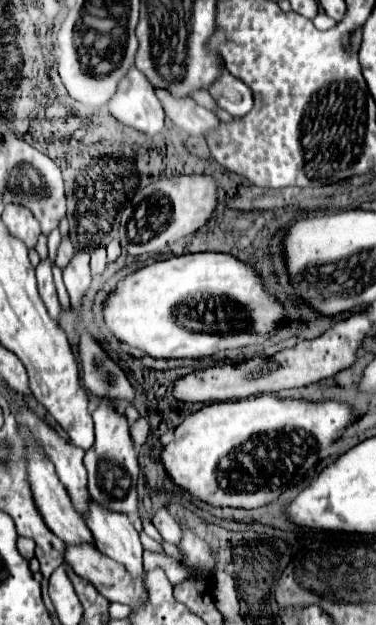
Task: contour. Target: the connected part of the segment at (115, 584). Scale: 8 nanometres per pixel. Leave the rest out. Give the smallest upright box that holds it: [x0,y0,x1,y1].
[65,543,145,609]

